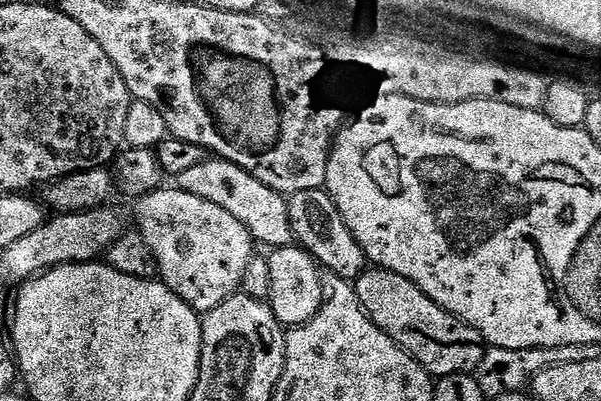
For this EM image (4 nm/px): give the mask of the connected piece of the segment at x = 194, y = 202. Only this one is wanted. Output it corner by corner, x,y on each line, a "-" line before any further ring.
177,188
154,190
141,199
137,206
137,229
148,248
152,248
161,281
176,296
180,296
180,300
184,300
193,310
205,312
239,293
245,269
256,254
256,243
250,230
240,220
236,220
232,212
224,212
224,208

